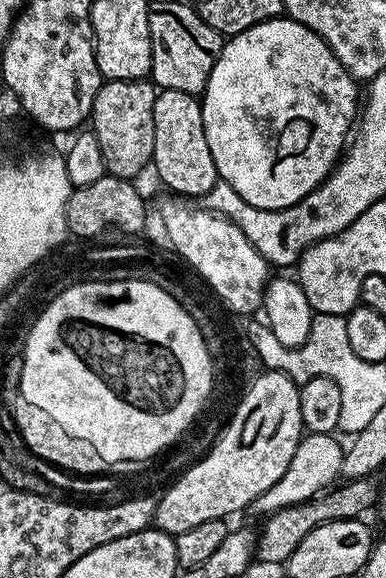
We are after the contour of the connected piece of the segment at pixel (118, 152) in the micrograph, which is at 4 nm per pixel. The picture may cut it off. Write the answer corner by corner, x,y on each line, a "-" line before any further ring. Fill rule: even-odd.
147,78
137,80
107,80
93,100
89,130
95,134
104,157
106,173
138,179
143,169
152,165
155,157
155,133
153,132
153,104
157,87

